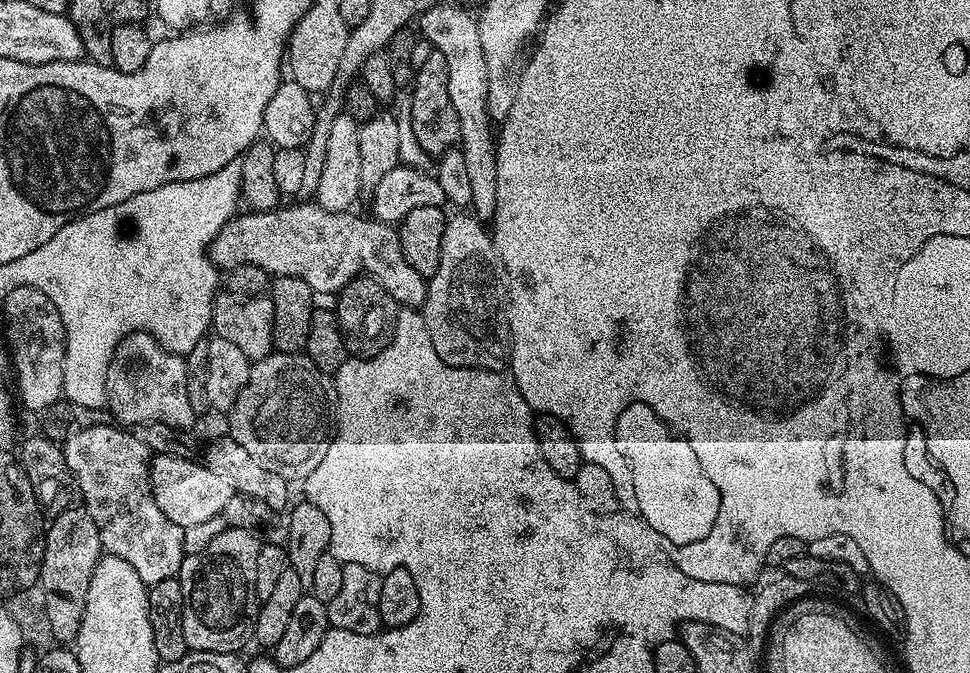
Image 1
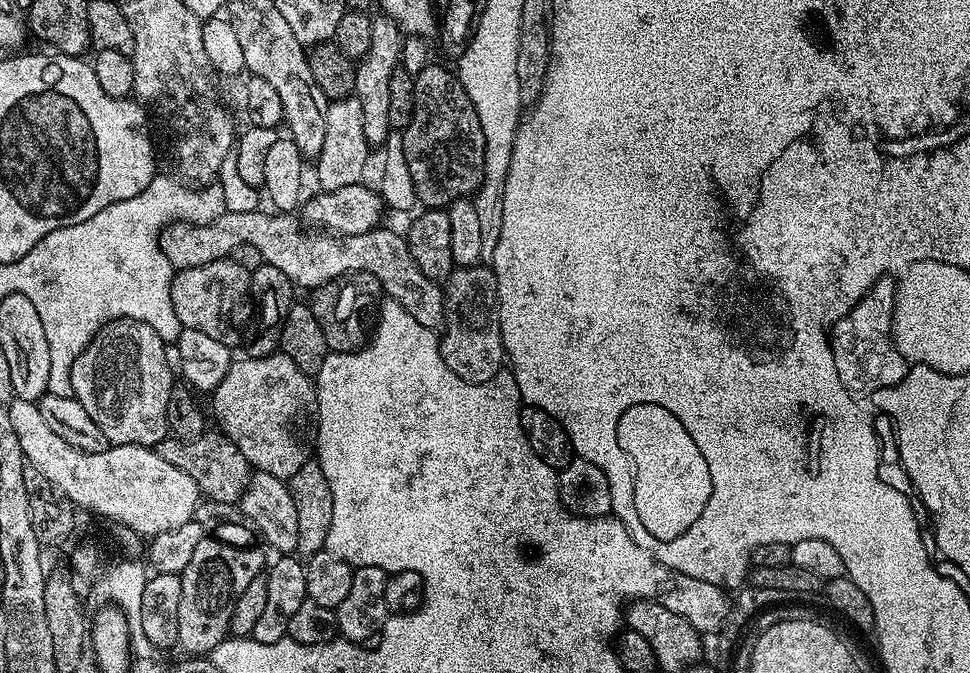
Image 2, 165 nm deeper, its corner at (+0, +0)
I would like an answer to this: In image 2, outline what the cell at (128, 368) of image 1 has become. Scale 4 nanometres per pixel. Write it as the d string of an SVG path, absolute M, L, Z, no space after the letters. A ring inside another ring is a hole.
M109 320L107 324L101 327L100 331L92 337L92 341L84 347L80 357L72 364L72 395L76 397L78 402L82 402L82 410L86 410L86 414L90 414L90 418L94 418L94 422L98 426L98 430L102 430L105 441L109 445L114 444L143 444L145 446L155 446L160 440L165 439L169 435L168 427L168 403L170 402L170 394L174 387L172 381L172 372L174 376L174 368L168 365L168 356L170 360L170 352L166 349L166 341L161 338L157 332L150 330L150 326L146 322L138 322L137 320Z

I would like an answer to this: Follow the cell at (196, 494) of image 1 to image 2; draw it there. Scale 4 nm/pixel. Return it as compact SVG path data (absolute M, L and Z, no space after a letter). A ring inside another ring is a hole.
M13 399L10 422L18 434L18 446L27 452L30 463L56 481L74 500L99 512L116 516L121 528L128 528L141 538L153 538L171 528L191 521L196 504L202 499L200 487L178 466L170 466L151 447L143 444L114 444L99 452L84 452L70 446L66 438L58 438L46 422L42 422L39 403Z

